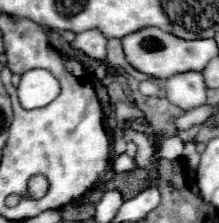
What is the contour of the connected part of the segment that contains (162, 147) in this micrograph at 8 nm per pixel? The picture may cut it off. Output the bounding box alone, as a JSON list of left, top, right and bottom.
[155,136,185,160]

